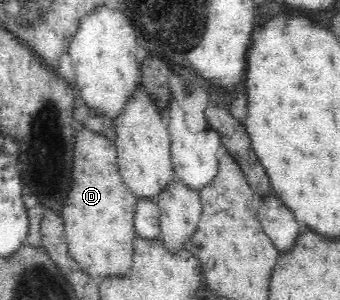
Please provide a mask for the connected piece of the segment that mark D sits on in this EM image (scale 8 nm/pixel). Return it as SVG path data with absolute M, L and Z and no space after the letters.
M79 129L74 136L77 143L74 147L72 185L60 211L69 255L87 273L87 277L97 282L103 277L125 277L130 272L134 256L135 196L123 183L115 143L87 129Z

